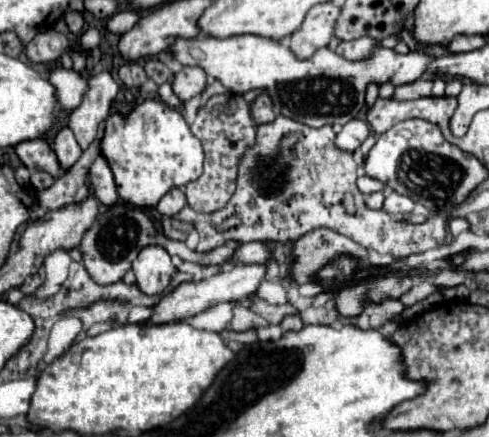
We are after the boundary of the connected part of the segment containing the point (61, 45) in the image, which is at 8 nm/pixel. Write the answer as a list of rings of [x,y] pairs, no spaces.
[[[53,29],[35,35],[35,39],[25,45],[25,53],[31,63],[51,63],[59,59],[63,51],[67,51],[67,37]]]

